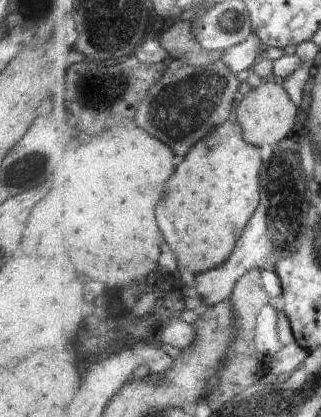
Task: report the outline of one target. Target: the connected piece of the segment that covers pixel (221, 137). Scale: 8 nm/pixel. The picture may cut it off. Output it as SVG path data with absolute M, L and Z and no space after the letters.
M225 121L221 129L201 140L201 145L179 165L173 181L169 181L169 189L165 189L167 201L161 201L165 219L159 215L159 221L183 267L202 274L224 266L231 259L237 241L244 236L261 203L261 165L261 149L245 139L245 129L239 121Z

